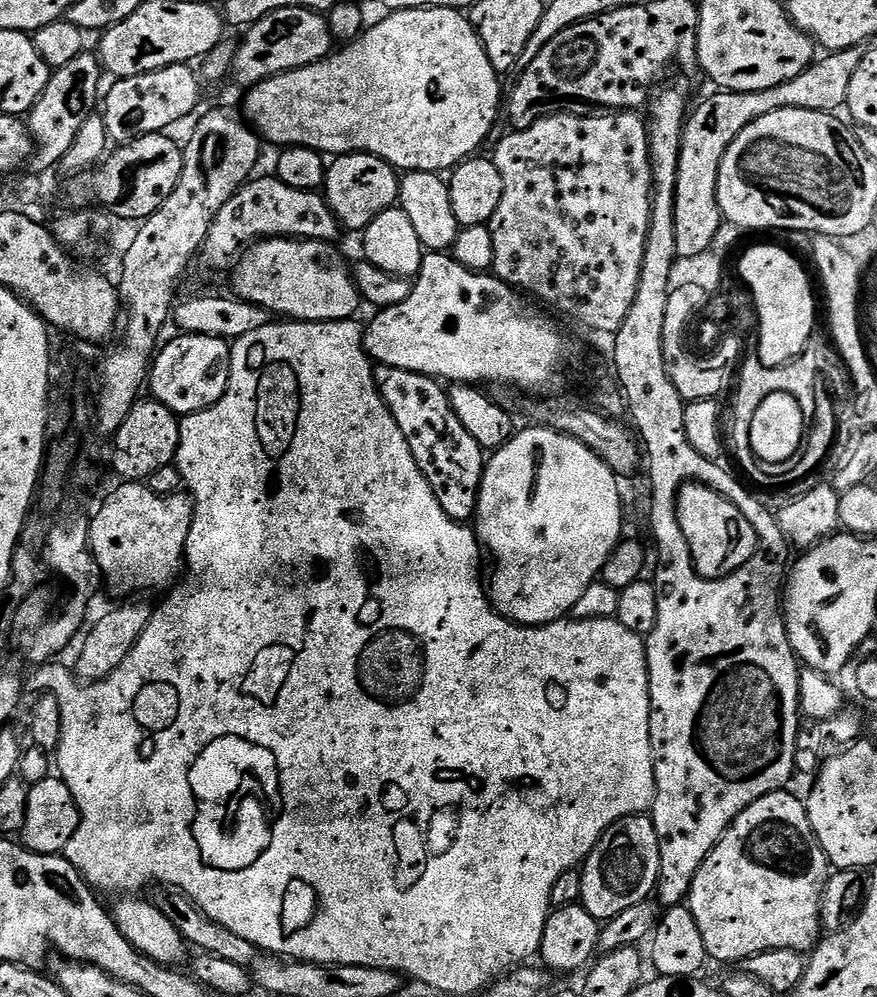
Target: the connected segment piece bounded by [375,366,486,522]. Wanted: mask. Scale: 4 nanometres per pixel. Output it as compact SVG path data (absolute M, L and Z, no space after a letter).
M397 368L375 369L376 387L398 422L398 430L406 434L406 442L414 454L414 462L422 470L426 482L434 490L442 510L452 520L468 522L475 517L476 502L480 498L480 483L484 480L486 452L458 422L458 414L448 401L445 385L439 379L417 372L403 372Z

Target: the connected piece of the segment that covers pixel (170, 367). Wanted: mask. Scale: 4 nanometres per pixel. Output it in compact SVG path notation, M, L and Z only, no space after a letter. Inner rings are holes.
M176 334L157 351L150 369L151 399L183 418L214 406L230 382L232 350L229 341L209 336ZM165 347L165 348L164 348Z

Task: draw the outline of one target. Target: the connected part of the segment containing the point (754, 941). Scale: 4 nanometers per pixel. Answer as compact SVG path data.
M788 790L771 792L758 802L754 802L746 810L738 814L736 821L724 832L724 837L716 843L712 853L702 862L698 874L692 883L692 889L688 891L686 907L694 914L694 922L698 922L698 930L702 930L702 942L706 942L706 950L713 961L721 960L724 964L743 962L751 956L757 956L770 950L794 950L801 954L808 954L815 949L822 936L822 921L820 919L820 900L824 897L824 891L830 879L830 865L828 855L822 850L814 830L810 826L808 809L805 801L796 796L791 796Z

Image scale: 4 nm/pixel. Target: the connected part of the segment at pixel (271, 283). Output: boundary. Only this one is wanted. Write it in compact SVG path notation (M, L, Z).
M269 238L259 241L235 261L236 273L232 276L232 284L236 287L235 295L241 300L249 300L252 304L269 309L275 315L277 312L280 315L277 317L291 318L296 322L351 320L357 315L356 311L362 308L362 297L356 289L356 279L352 276L350 264L344 261L343 254L336 246L327 240Z

